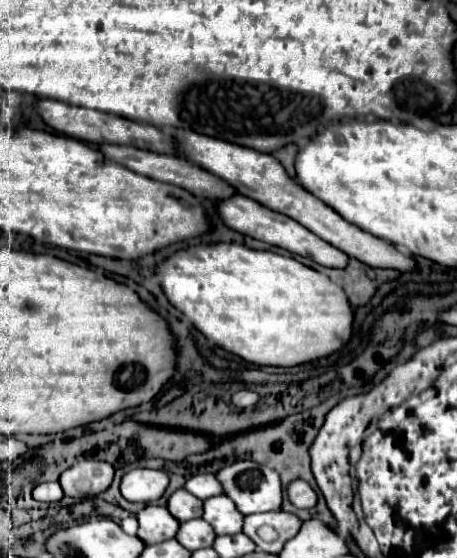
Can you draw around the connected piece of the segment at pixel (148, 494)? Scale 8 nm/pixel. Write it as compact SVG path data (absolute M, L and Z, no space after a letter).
M134 469L124 475L120 491L128 501L150 503L164 495L170 479L164 471L154 469Z

